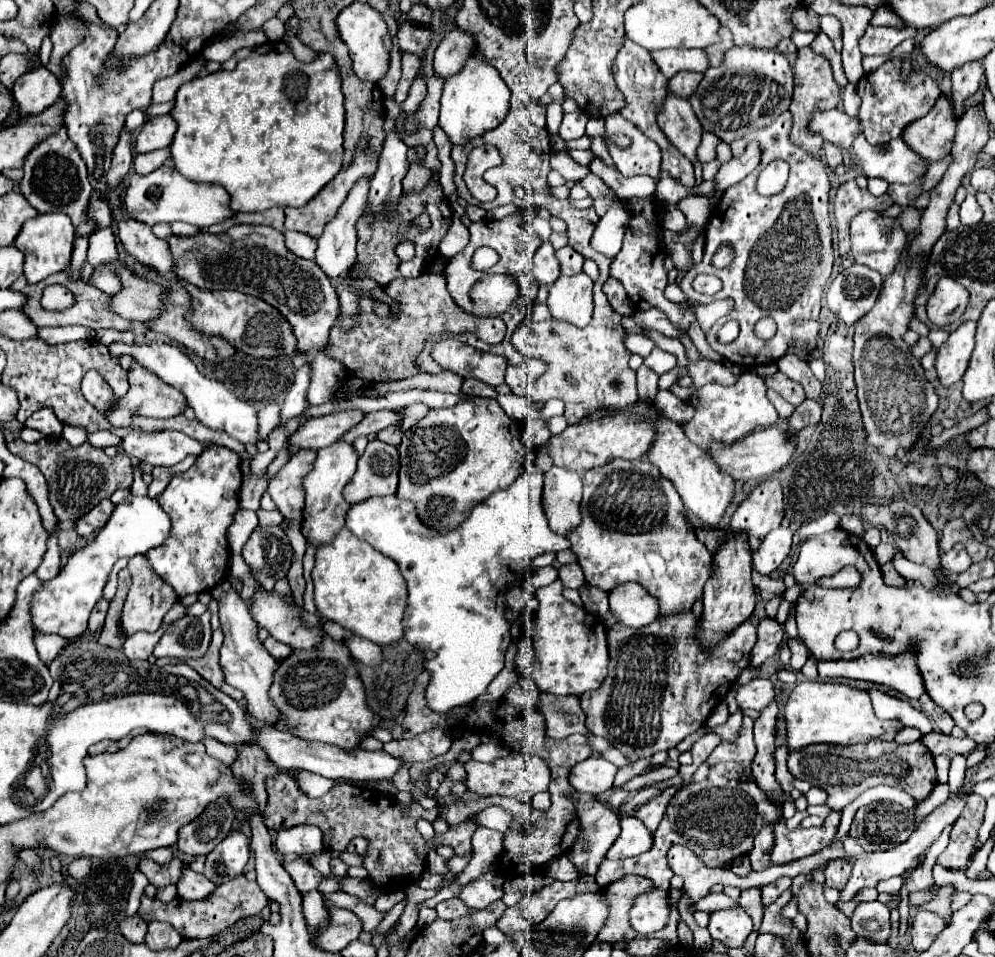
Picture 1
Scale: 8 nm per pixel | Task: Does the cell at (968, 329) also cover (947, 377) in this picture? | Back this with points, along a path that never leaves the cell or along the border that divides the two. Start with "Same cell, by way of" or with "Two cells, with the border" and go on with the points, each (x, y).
Same cell, by way of (952, 368), (951, 378)

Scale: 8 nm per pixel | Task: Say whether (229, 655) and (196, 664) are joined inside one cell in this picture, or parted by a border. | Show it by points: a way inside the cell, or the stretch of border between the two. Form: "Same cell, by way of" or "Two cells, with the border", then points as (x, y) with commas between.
Two cells, with the border (221, 628), (225, 637), (219, 652), (219, 664), (226, 678), (226, 683), (244, 692), (244, 701)

